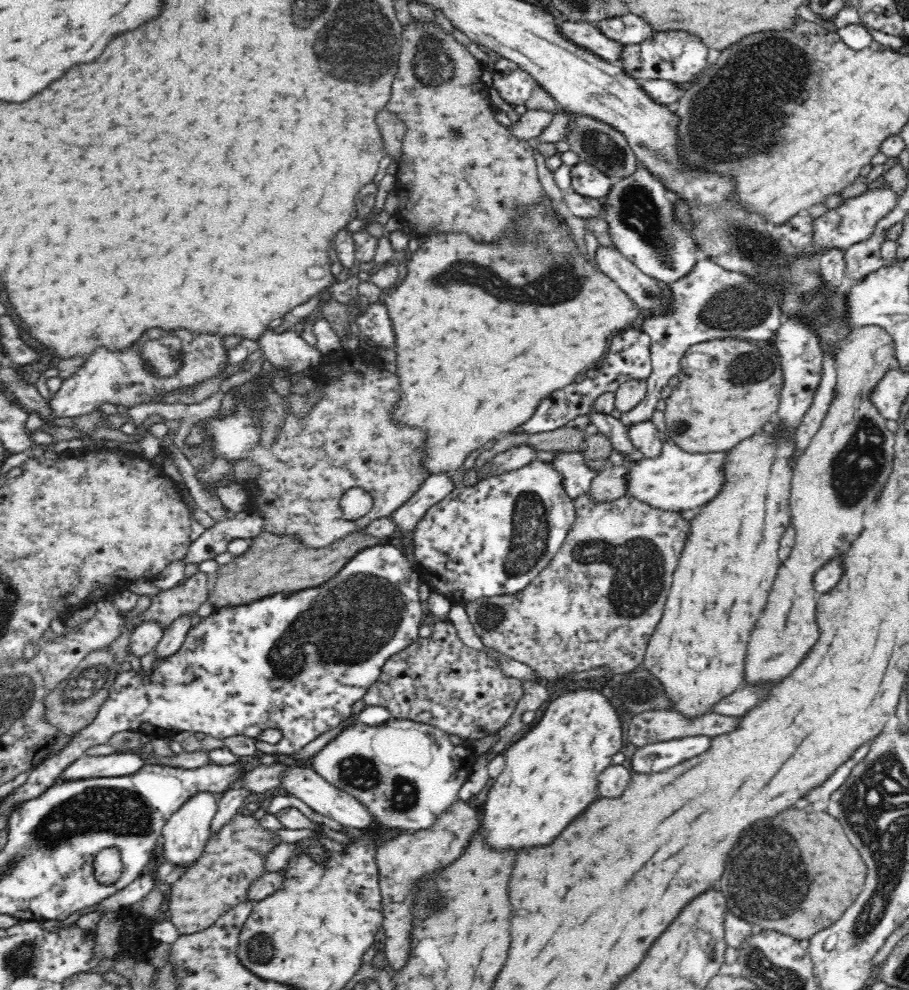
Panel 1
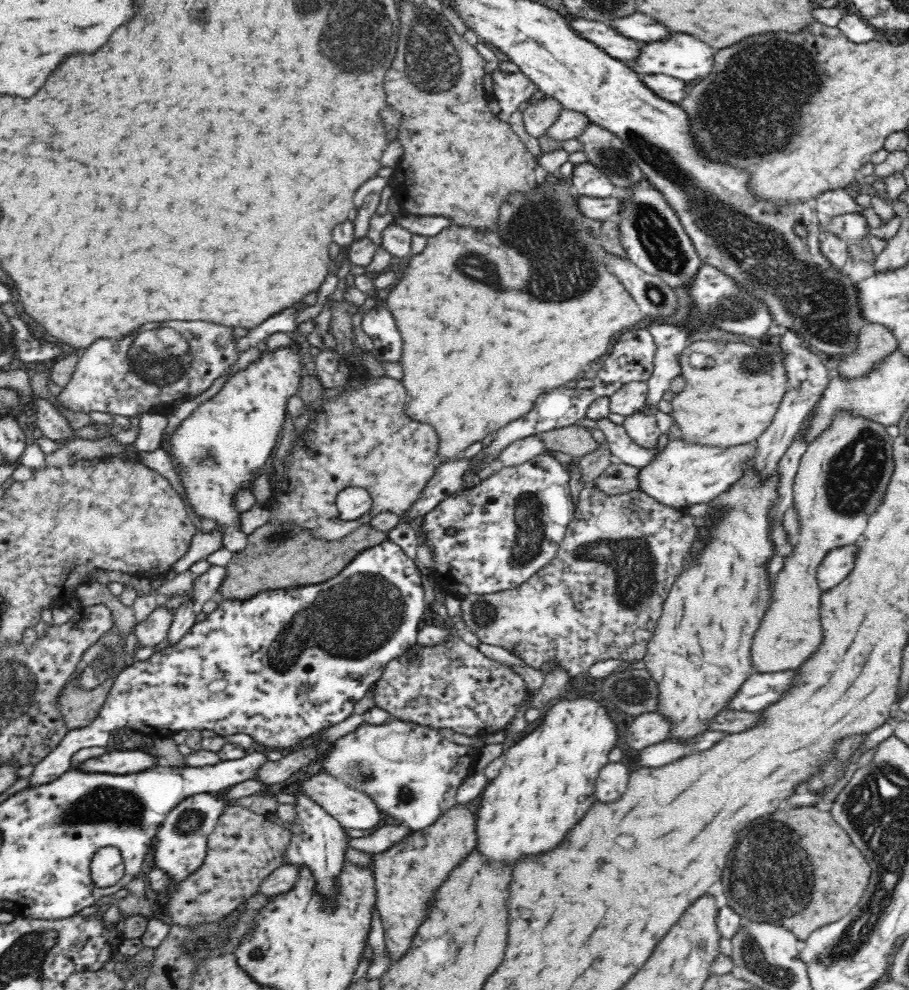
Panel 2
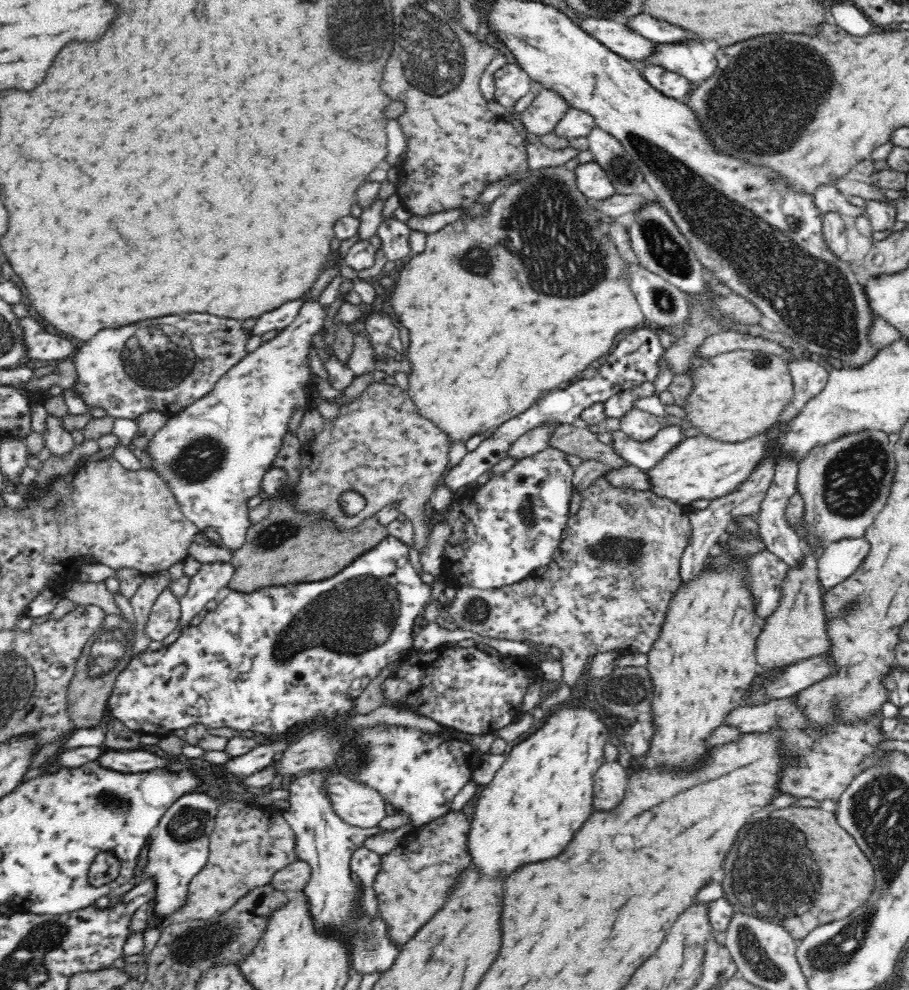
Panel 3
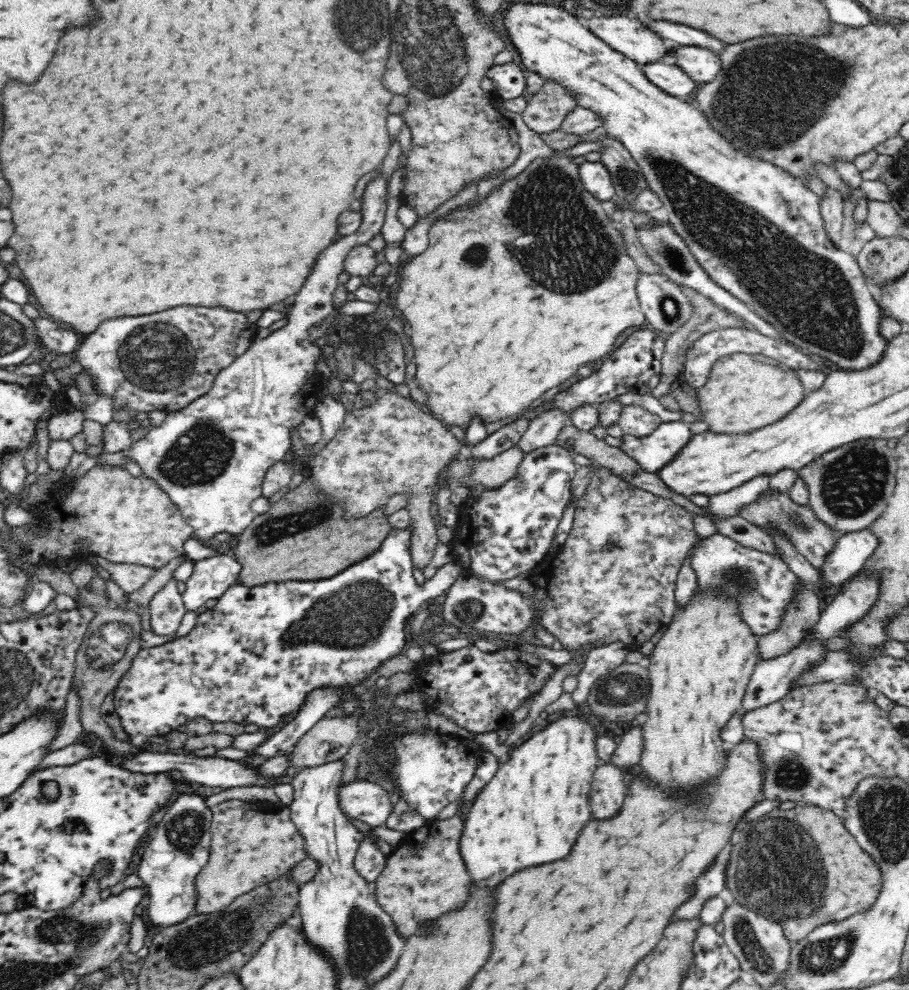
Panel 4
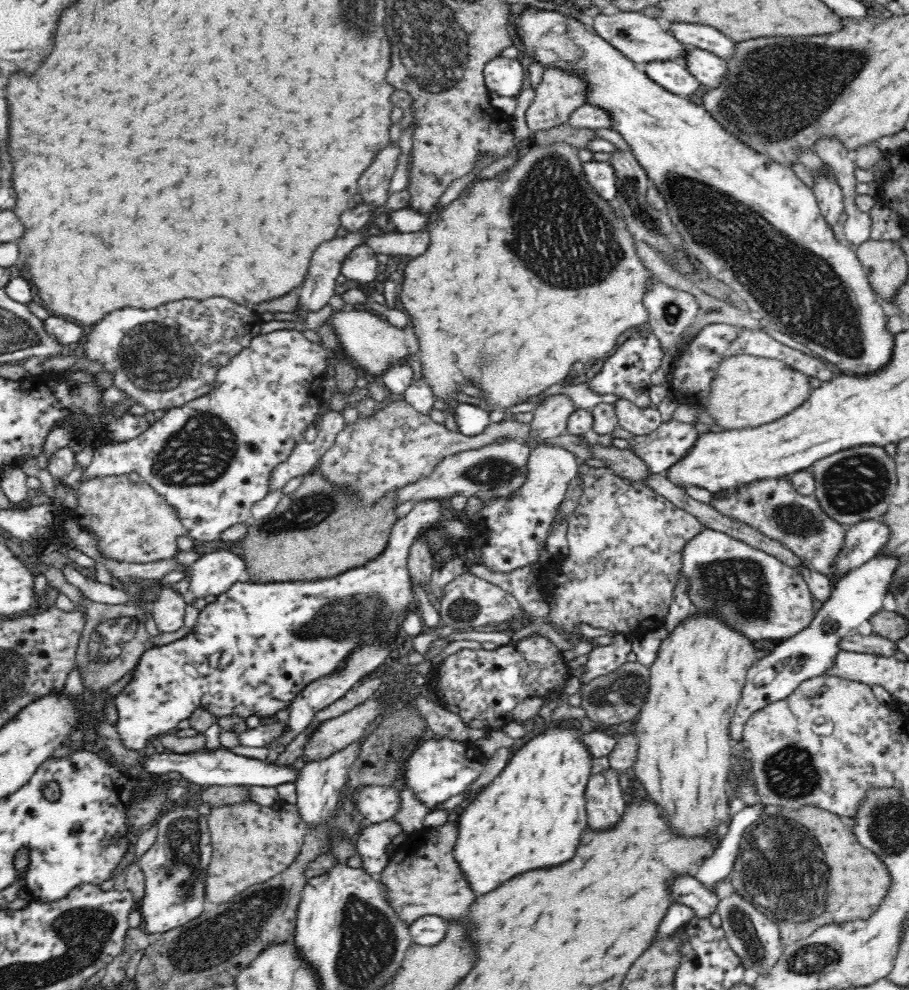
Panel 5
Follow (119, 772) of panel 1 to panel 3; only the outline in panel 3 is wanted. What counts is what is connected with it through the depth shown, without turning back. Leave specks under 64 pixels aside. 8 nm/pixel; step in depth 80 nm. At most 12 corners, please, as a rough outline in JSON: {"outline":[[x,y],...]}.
{"outline":[[138,748],[106,752],[96,763],[116,772],[164,768],[168,759]]}

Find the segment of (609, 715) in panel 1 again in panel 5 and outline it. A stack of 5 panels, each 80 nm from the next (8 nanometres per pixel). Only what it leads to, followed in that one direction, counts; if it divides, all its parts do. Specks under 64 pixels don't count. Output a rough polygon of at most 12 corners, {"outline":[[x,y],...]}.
{"outline":[[555,723],[458,810],[476,892],[574,856],[594,756]]}

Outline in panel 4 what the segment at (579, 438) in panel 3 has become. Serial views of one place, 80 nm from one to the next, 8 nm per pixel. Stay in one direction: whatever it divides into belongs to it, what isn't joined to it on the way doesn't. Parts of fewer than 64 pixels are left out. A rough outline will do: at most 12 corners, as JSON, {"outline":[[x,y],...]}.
{"outline":[[570,422],[556,445],[582,454],[616,476],[636,474],[640,465]]}

